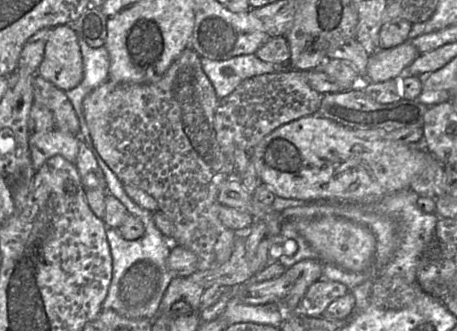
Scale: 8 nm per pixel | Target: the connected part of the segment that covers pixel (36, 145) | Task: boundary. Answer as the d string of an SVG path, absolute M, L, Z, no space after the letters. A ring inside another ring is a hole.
M56 128L29 135L28 145L35 173L46 160L55 155L61 155L75 164L81 140L79 135L71 135Z

